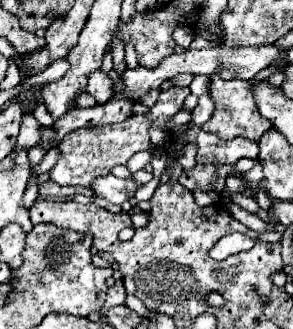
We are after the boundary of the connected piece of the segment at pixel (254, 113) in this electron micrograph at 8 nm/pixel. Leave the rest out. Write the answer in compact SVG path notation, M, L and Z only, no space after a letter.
M217 74L209 76L209 96L213 98L215 102L215 112L213 116L201 126L205 132L213 132L217 134L219 138L223 140L233 140L237 136L241 138L249 138L249 140L259 140L273 124L263 118L259 114L259 110L255 108L255 102L253 102L253 96L251 96L251 88L245 80L239 80L239 78L233 78L233 80L223 80L219 78Z

